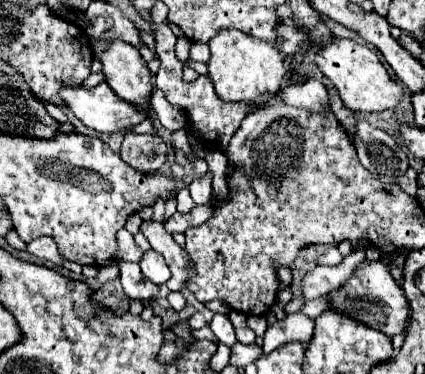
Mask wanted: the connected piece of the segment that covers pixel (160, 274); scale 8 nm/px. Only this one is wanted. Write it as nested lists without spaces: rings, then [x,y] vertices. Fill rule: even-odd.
[[[153,248],[147,250],[147,252],[143,252],[143,258],[141,258],[139,266],[141,266],[143,274],[145,274],[153,284],[163,284],[163,282],[167,282],[169,276],[171,276],[171,274],[169,274],[169,268],[167,268],[167,264],[165,264],[165,260],[163,260],[163,256],[161,256],[159,252],[155,252]]]

